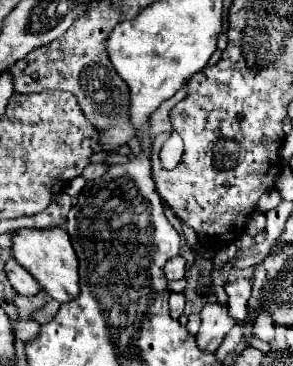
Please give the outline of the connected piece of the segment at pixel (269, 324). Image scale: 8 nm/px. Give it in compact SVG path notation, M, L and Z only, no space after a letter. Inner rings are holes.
M263 311L263 313L257 317L253 335L259 337L261 341L271 341L271 339L275 337L275 325L273 325L273 319L267 315L267 311Z

